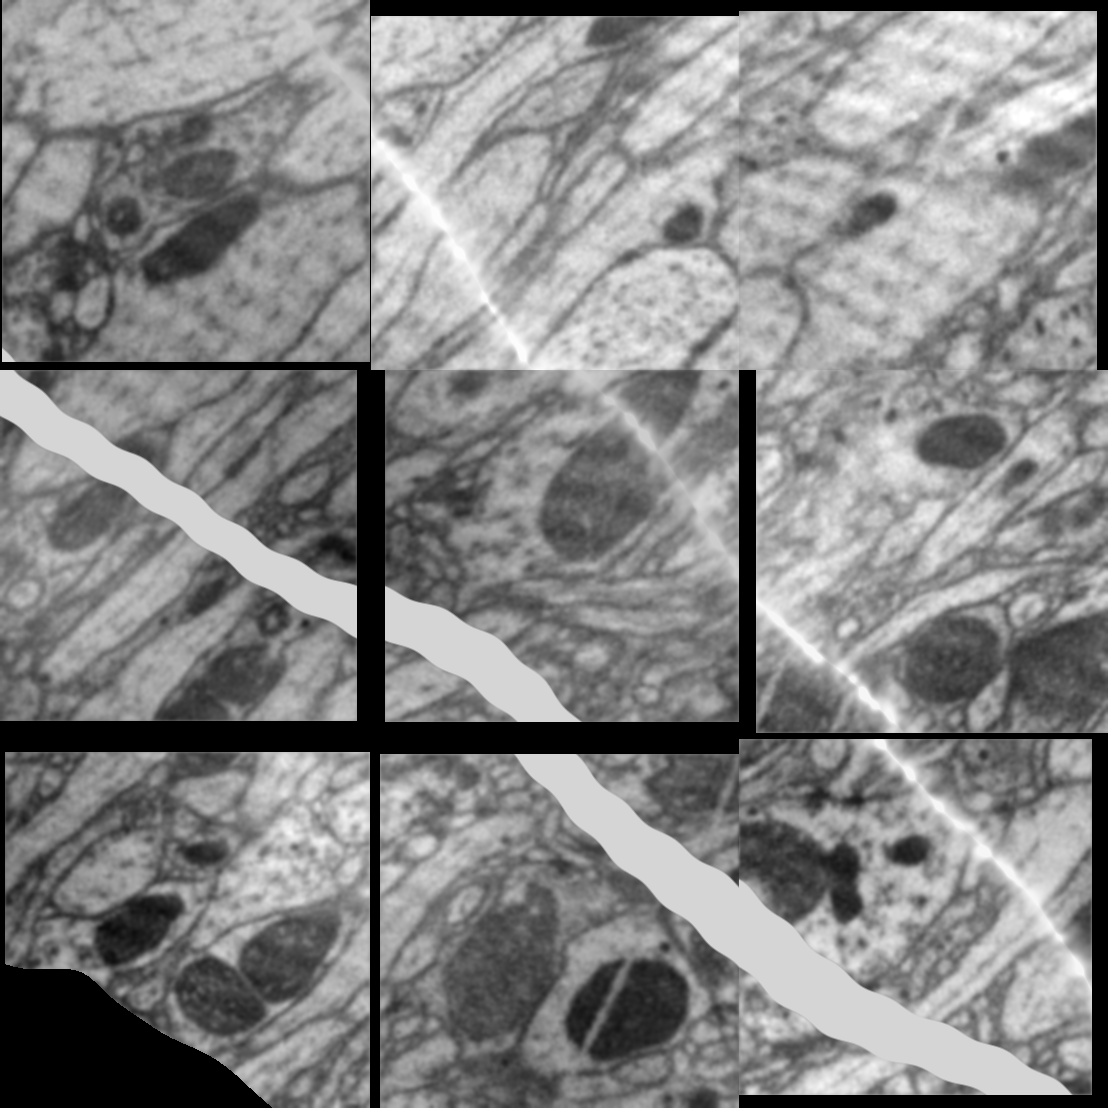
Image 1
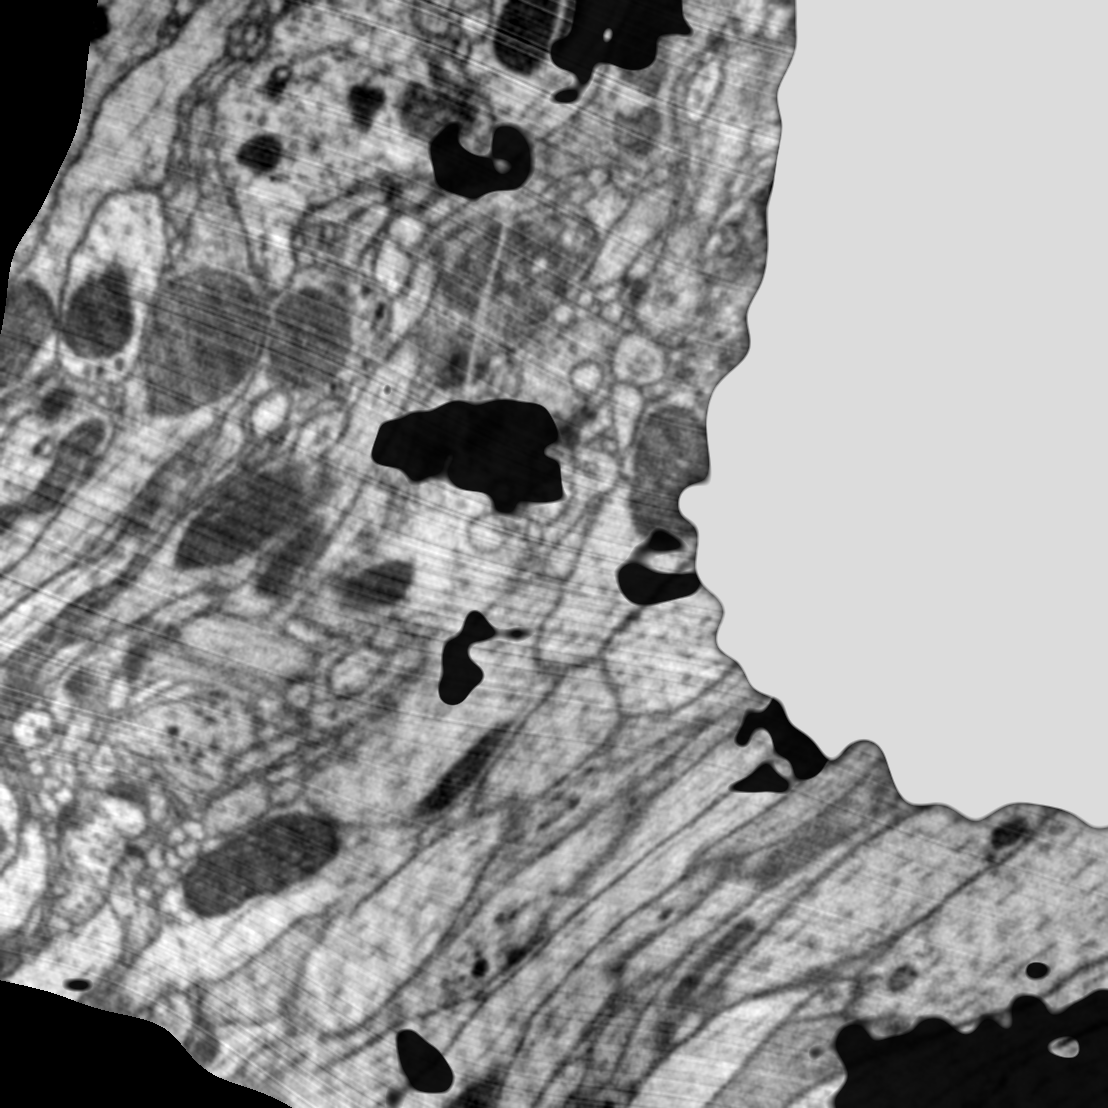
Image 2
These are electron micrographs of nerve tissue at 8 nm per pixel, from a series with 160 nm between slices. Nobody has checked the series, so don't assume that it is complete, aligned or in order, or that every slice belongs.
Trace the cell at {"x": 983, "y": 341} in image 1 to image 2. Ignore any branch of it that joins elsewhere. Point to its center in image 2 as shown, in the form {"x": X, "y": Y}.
{"x": 347, "y": 678}

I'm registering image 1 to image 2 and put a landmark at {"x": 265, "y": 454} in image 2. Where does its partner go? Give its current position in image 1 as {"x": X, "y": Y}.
{"x": 1025, "y": 571}

